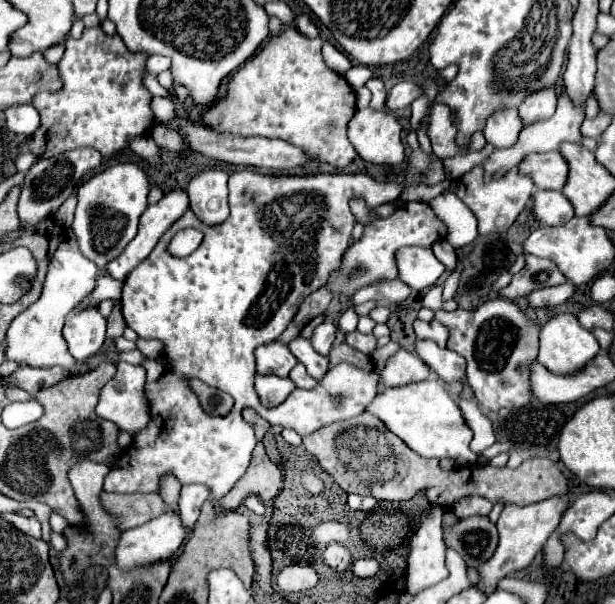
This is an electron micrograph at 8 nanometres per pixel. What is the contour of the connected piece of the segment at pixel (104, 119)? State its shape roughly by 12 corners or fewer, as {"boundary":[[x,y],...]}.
{"boundary":[[101,27],[67,39],[63,87],[37,93],[37,159],[147,135],[147,53]]}

